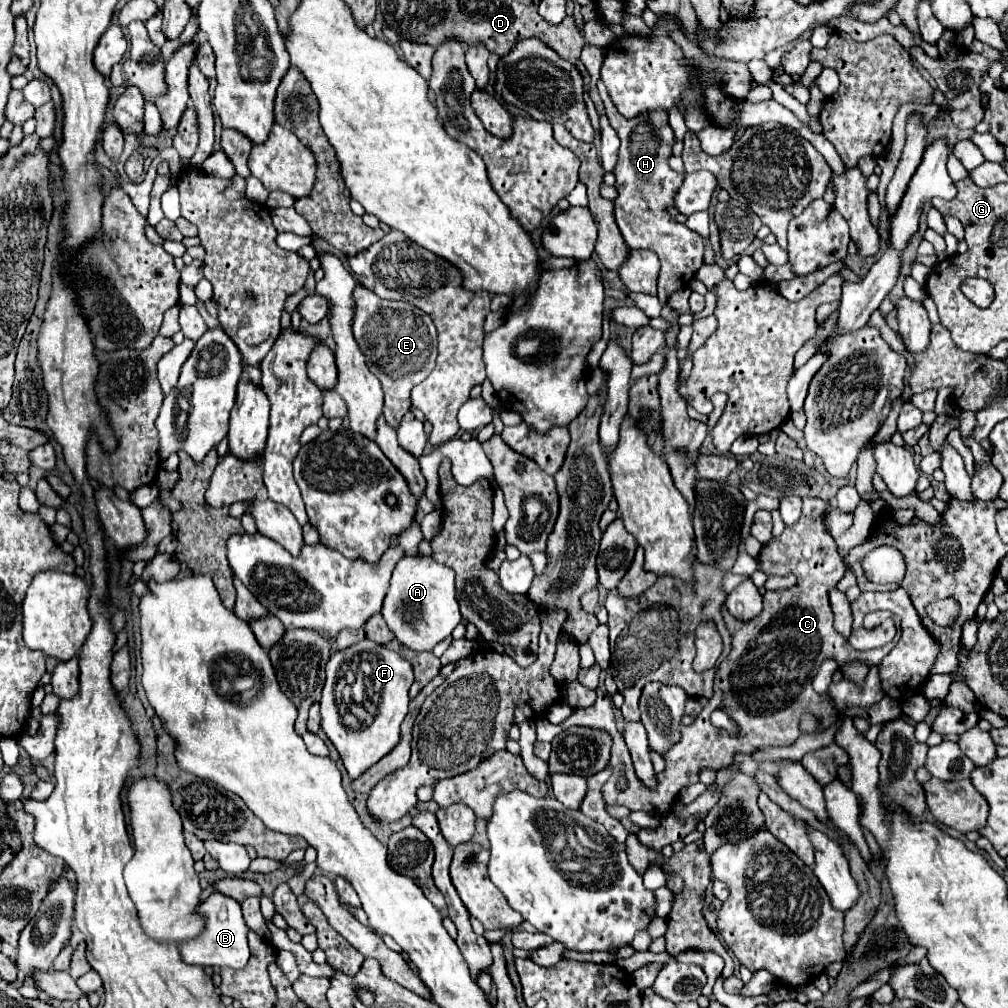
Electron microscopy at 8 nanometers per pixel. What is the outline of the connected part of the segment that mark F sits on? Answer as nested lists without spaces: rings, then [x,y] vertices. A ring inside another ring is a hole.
[[[363,640],[363,642],[357,642],[353,644],[351,648],[345,648],[345,650],[337,650],[333,652],[327,668],[325,668],[325,686],[323,686],[323,692],[321,692],[321,728],[323,732],[327,734],[327,738],[333,742],[333,746],[337,748],[349,776],[355,780],[359,778],[369,766],[373,766],[375,762],[379,762],[385,754],[389,754],[399,738],[401,738],[401,722],[403,718],[407,716],[407,710],[409,710],[409,688],[413,684],[413,666],[409,666],[409,662],[403,658],[403,656],[397,656],[397,652],[393,650],[387,650],[385,646],[377,644],[377,642],[371,642],[371,640]],[[349,676],[351,676],[351,682],[353,678],[363,678],[363,702],[357,704],[351,700],[351,704],[343,698],[343,688],[349,684]]]

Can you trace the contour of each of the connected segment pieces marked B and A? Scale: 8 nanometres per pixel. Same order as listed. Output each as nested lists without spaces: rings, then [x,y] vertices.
[[[213,892],[207,900],[203,900],[201,904],[201,914],[207,916],[207,926],[203,930],[203,934],[187,944],[181,944],[181,956],[187,964],[197,964],[197,966],[211,966],[211,968],[245,968],[247,960],[249,960],[249,946],[247,946],[247,934],[249,934],[249,926],[245,924],[243,912],[239,902],[235,902],[233,898],[227,898],[221,892]]]
[[[405,556],[397,562],[391,586],[387,590],[387,596],[383,600],[381,614],[387,622],[387,626],[393,630],[395,638],[415,650],[425,652],[433,650],[437,642],[451,636],[455,626],[461,622],[459,604],[455,600],[455,574],[447,566],[435,562],[433,558],[417,558],[417,556]]]

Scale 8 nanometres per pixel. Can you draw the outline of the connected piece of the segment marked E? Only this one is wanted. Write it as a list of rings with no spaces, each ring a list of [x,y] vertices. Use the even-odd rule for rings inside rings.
[[[357,286],[353,290],[355,314],[353,314],[353,338],[361,348],[369,370],[379,378],[385,392],[383,416],[389,426],[397,430],[401,416],[411,408],[411,388],[423,382],[435,368],[437,358],[437,332],[431,318],[417,306],[403,300],[383,300],[371,290]]]

